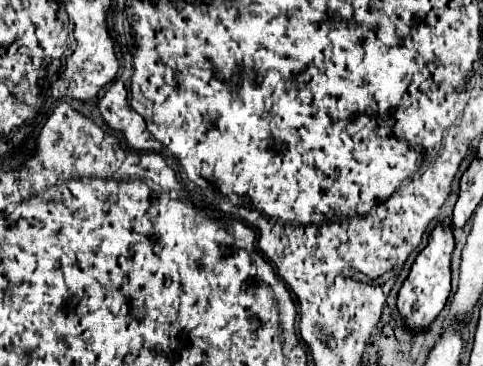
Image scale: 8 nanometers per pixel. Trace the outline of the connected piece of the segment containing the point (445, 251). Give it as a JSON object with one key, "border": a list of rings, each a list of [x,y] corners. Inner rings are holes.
{"border":[[[437,225],[429,235],[427,247],[417,255],[403,287],[399,289],[397,307],[399,307],[399,313],[405,317],[405,327],[411,333],[419,333],[421,329],[429,327],[429,323],[439,315],[439,311],[447,303],[447,297],[451,293],[451,251],[453,247],[455,247],[453,227]]]}

